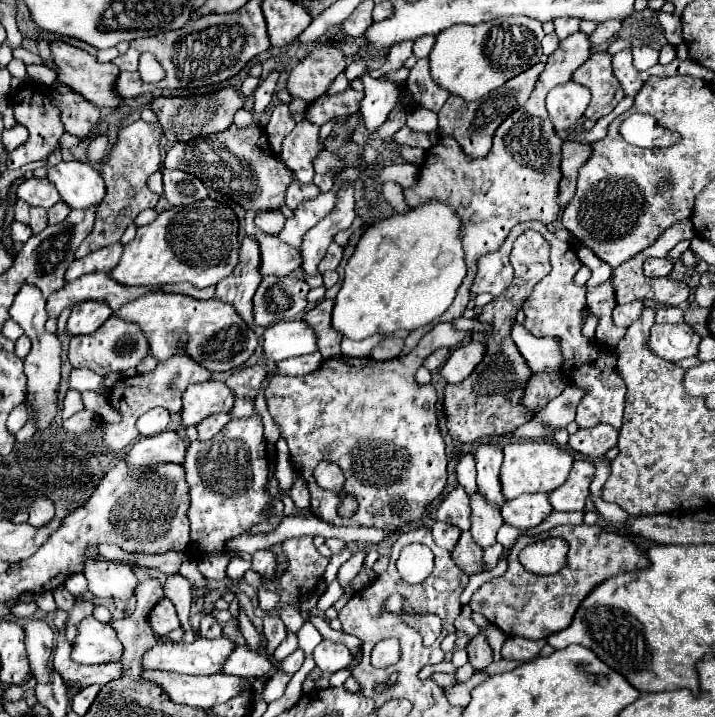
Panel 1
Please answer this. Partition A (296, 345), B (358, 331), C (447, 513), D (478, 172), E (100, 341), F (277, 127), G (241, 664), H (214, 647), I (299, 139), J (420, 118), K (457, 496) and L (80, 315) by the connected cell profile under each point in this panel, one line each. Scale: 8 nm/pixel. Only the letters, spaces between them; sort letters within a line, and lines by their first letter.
A
B
C K
D
E
F
G
H
I
J
L

